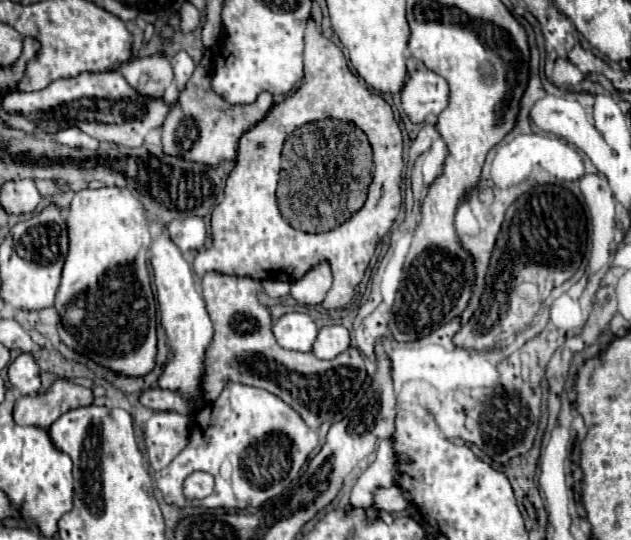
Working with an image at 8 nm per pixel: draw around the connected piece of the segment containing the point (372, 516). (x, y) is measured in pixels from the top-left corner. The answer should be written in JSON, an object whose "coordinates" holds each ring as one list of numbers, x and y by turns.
{"coordinates":[[377,488,373,492,373,504,365,508,365,516,367,520,377,520,379,512,405,512,405,508,409,506,409,500,403,496,401,488]]}

